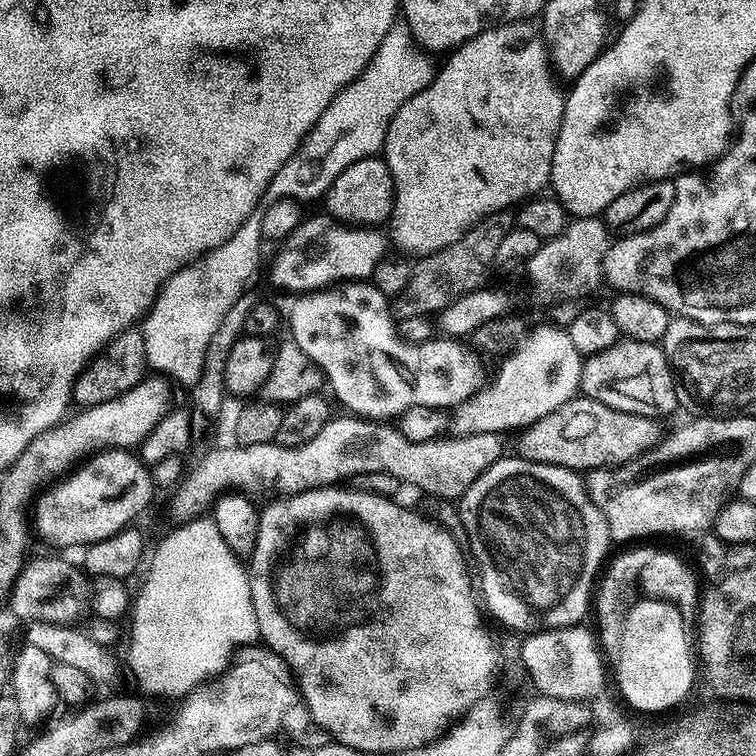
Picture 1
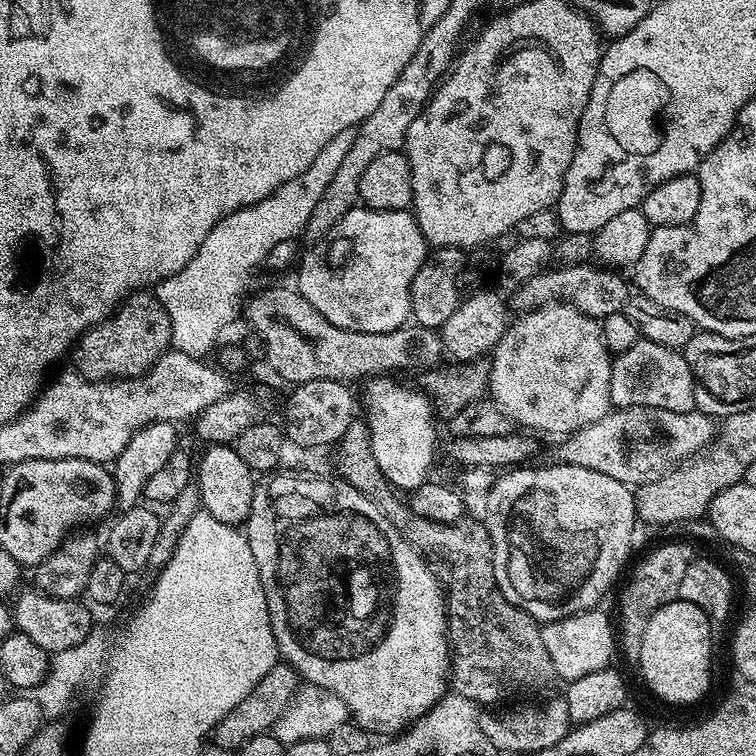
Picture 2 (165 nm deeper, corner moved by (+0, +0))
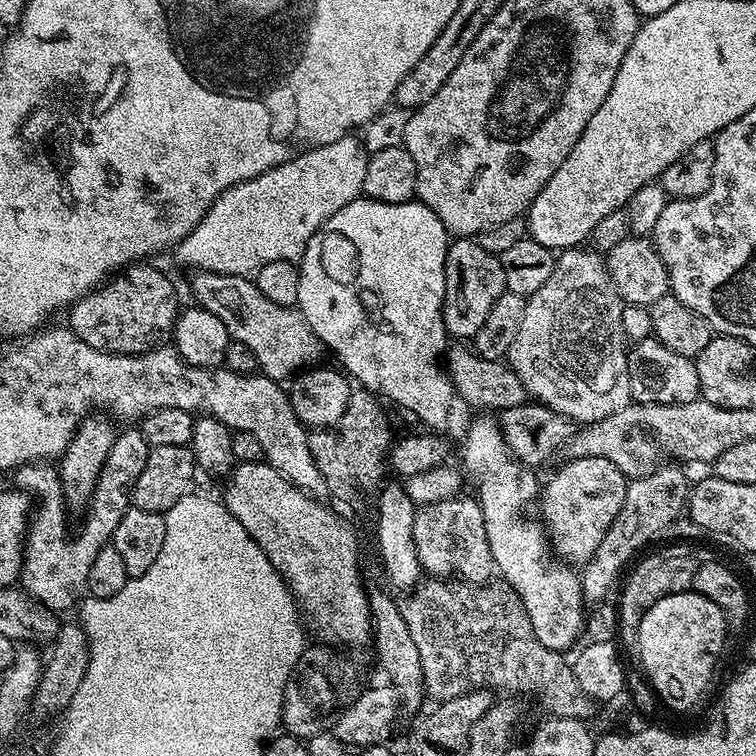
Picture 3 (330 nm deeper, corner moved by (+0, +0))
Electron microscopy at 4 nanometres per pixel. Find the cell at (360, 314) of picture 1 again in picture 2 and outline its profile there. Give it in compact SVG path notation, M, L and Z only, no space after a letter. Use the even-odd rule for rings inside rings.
M388 374L371 377L364 385L362 412L368 415L366 423L372 436L372 453L379 475L393 489L411 494L429 479L428 467L432 464L432 451L436 448L437 421L434 419L433 402L425 393L423 396L412 388L403 388L396 378Z

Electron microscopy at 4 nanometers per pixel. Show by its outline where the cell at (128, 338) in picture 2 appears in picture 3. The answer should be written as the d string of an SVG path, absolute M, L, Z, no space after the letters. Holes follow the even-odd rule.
M137 262L85 294L71 305L68 314L67 327L86 346L114 355L142 355L161 347L171 337L178 315L176 288L171 278L159 272L152 262Z

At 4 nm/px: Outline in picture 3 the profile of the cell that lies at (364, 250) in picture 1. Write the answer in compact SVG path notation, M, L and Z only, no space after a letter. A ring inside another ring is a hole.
M357 198L351 200L346 206L342 206L342 210L338 210L338 214L334 214L315 232L306 246L304 255L298 261L300 271L296 300L298 311L304 316L304 321L308 323L310 330L314 330L314 334L323 342L325 349L328 349L331 355L333 352L340 359L338 361L339 367L361 389L367 390L385 401L387 401L386 399L393 400L398 407L413 412L424 423L424 426L432 430L440 430L440 427L447 422L448 415L452 412L452 400L454 401L452 383L447 371L442 367L442 357L450 344L450 337L444 325L444 286L446 280L444 267L446 266L449 243L450 233L448 229L440 221L438 214L434 214L434 210L430 210L425 204L419 202L387 204L377 200Z

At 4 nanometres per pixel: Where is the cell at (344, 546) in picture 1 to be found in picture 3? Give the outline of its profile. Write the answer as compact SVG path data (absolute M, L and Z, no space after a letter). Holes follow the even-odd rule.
M266 462L237 463L226 482L222 495L224 507L242 522L250 538L270 558L292 591L307 631L311 635L313 632L324 646L367 645L373 621L362 575L360 540L351 522L327 508L323 499L294 487Z

